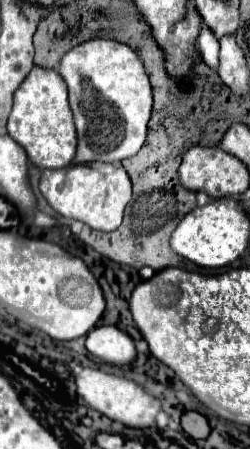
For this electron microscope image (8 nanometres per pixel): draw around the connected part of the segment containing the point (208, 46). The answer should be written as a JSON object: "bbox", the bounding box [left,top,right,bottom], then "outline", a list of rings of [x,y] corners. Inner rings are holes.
{"bbox":[198,19,218,67],"outline":[[[202,19],[202,29],[200,29],[200,35],[198,35],[198,51],[202,55],[202,59],[216,67],[218,65],[218,39],[216,35],[210,31],[210,27],[206,25],[206,21]]]}

